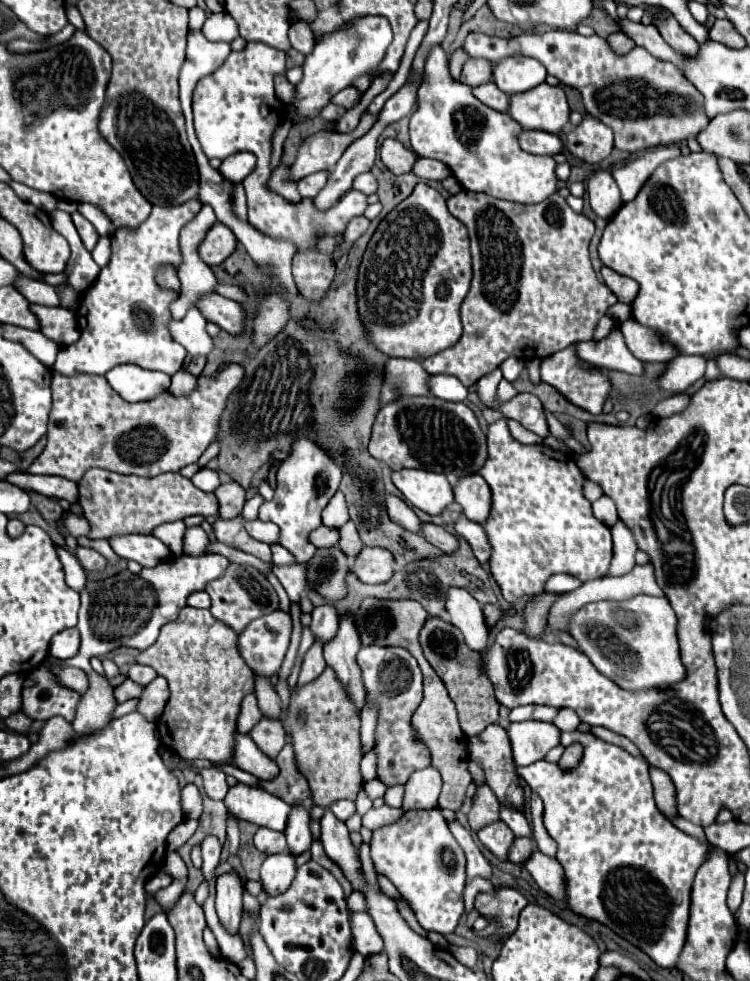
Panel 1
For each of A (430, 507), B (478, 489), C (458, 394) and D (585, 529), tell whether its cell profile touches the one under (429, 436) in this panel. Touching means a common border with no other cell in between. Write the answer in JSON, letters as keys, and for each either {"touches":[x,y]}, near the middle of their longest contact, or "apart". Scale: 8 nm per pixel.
{"A":{"touches":[428,471]},"B":{"touches":[466,476]},"C":{"touches":[446,399]},"D":{"touches":[487,453]}}

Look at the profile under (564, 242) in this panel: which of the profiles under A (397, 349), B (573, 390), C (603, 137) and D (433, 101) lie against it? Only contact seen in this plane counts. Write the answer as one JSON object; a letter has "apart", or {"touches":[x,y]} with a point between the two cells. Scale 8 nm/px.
{"A":{"touches":[470,280]},"B":{"touches":[558,350]},"C":"apart","D":{"touches":[507,199]}}

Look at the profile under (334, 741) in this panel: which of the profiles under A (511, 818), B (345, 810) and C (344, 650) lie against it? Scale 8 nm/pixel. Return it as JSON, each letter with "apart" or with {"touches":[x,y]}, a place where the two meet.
{"A":"apart","B":{"touches":[341,799]},"C":{"touches":[344,687]}}

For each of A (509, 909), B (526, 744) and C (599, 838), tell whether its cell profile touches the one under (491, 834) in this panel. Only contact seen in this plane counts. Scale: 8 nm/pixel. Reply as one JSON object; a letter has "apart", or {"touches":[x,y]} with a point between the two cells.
{"A":"apart","B":"apart","C":"apart"}

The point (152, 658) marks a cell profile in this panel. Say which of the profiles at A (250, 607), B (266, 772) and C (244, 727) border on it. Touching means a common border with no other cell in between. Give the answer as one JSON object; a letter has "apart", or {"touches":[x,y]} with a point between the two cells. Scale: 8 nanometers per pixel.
{"A":{"touches":[222,622]},"B":{"touches":[234,747]},"C":{"touches":[239,711]}}

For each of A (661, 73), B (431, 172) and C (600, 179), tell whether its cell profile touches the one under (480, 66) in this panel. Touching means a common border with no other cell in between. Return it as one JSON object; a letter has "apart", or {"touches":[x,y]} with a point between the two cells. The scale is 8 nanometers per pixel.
{"A":{"touches":[483,58]},"B":"apart","C":"apart"}

